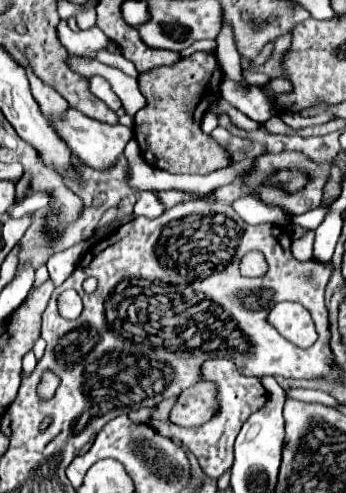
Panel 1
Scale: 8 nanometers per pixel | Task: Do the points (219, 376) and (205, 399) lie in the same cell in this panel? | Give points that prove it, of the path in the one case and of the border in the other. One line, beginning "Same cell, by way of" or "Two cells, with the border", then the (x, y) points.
Two cells, with the border (167, 421), (174, 426), (195, 428), (204, 425), (211, 417), (215, 416), (215, 388), (210, 383), (200, 382)

